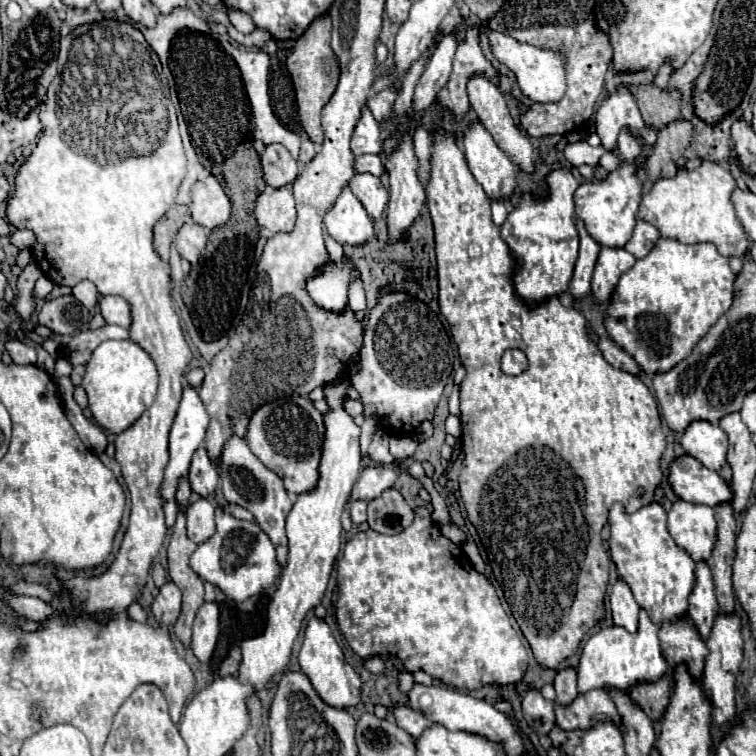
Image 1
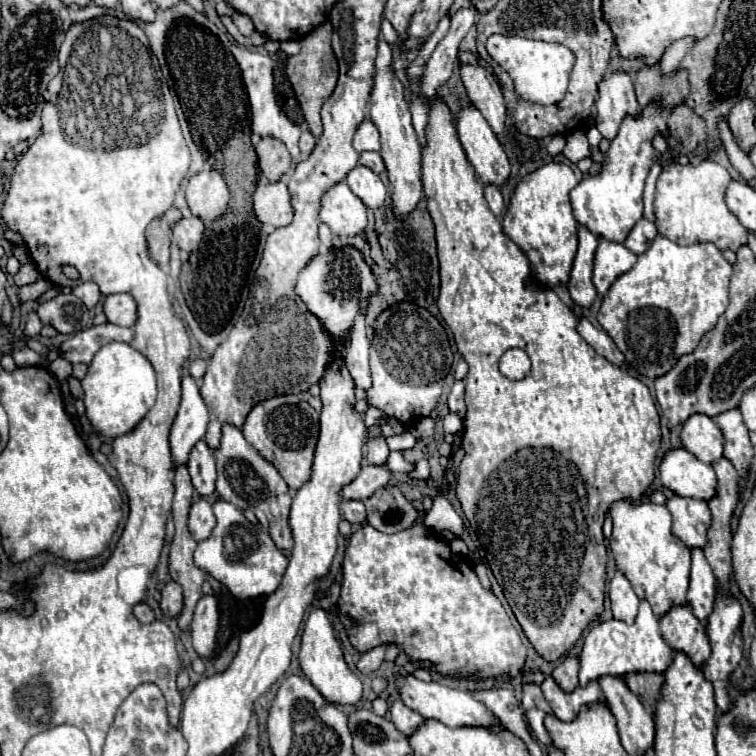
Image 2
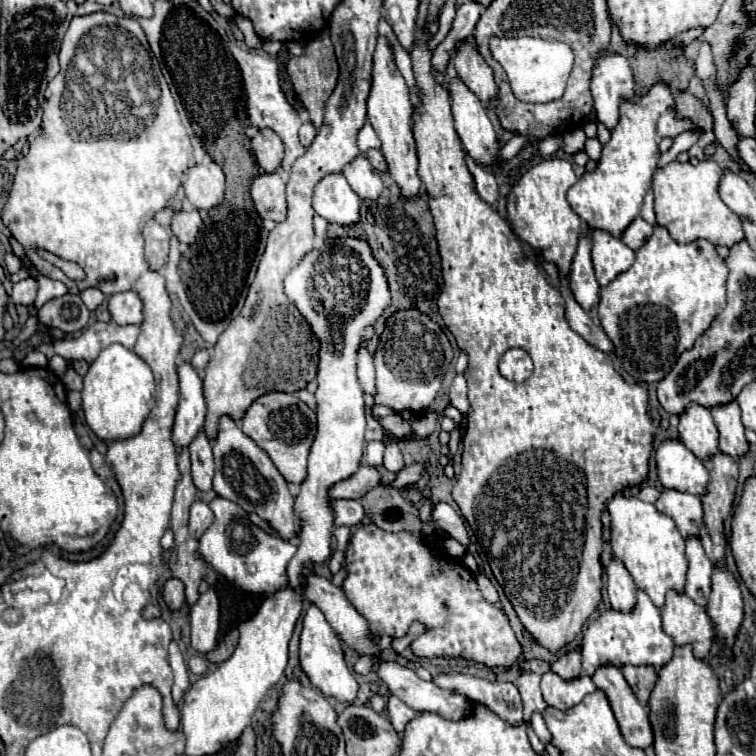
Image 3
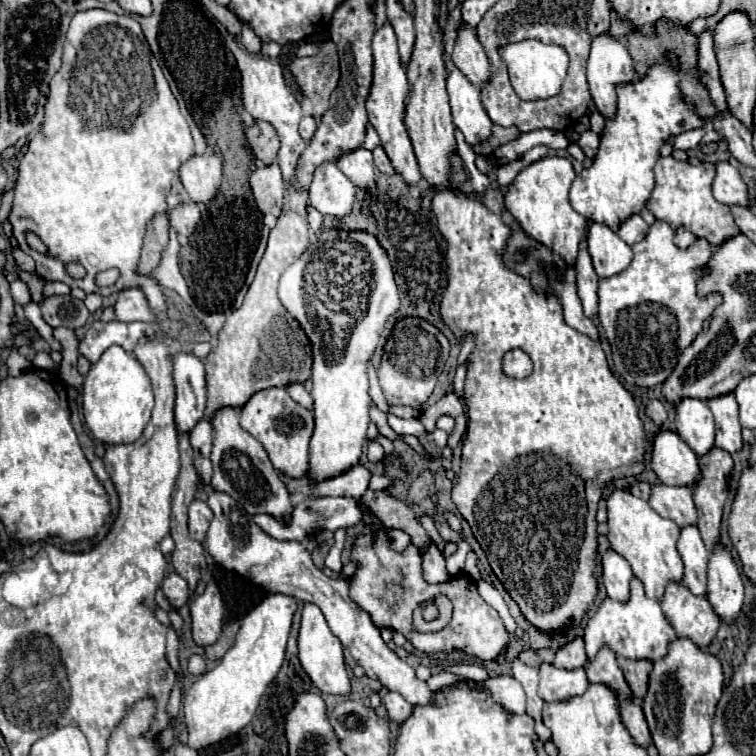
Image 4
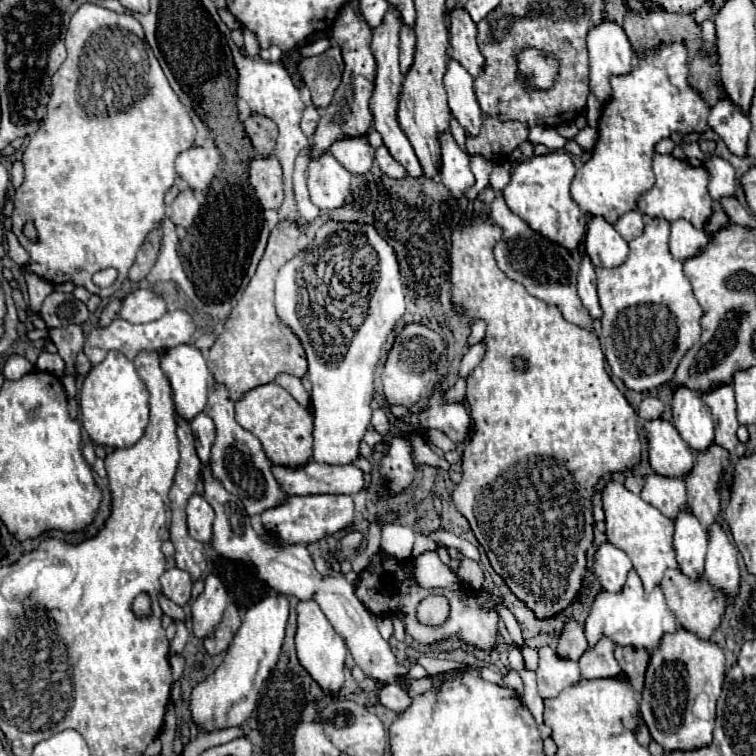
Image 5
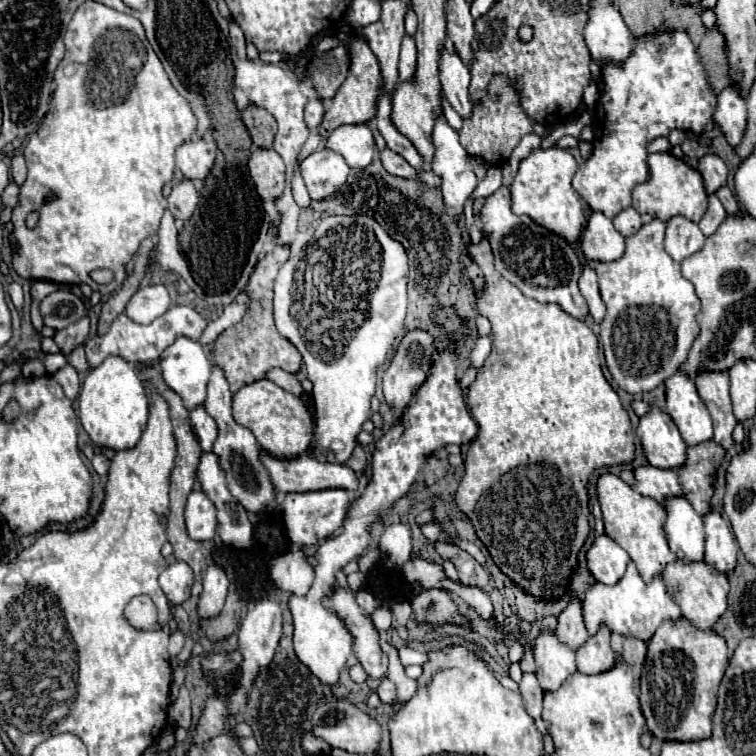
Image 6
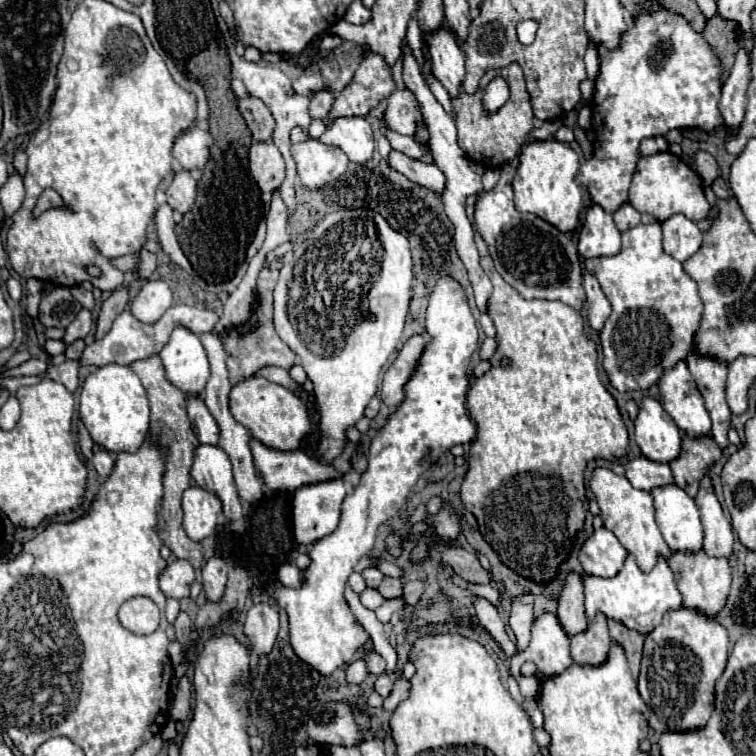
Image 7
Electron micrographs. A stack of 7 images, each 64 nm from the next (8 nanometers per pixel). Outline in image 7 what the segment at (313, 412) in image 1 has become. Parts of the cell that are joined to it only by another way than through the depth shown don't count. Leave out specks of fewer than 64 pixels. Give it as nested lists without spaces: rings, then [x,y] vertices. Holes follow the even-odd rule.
[[[252,376],[236,386],[232,386],[230,392],[230,412],[236,422],[246,426],[252,434],[252,438],[260,440],[268,448],[278,448],[278,450],[298,450],[304,442],[304,438],[310,434],[310,418],[306,412],[306,406],[302,400],[292,394],[290,390],[262,378],[262,376]]]

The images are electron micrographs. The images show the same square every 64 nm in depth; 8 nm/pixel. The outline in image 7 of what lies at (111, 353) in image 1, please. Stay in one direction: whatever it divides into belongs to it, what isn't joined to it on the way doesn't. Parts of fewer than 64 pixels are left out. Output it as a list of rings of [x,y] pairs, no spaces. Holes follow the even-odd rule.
[[[106,364],[86,376],[80,392],[80,420],[92,440],[108,452],[136,452],[150,428],[150,408],[144,386],[130,366]]]

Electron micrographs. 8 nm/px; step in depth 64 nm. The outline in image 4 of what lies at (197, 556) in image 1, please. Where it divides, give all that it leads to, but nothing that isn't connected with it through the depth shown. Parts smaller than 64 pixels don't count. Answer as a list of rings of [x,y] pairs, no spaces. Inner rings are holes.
[[[214,492],[208,498],[208,506],[214,512],[214,520],[206,532],[204,550],[214,558],[216,564],[220,564],[224,570],[236,572],[254,586],[260,586],[268,592],[280,592],[290,594],[302,602],[316,604],[322,614],[326,616],[326,622],[334,636],[350,650],[354,660],[366,670],[366,674],[374,680],[380,680],[382,686],[386,686],[392,692],[398,692],[404,696],[406,702],[412,706],[426,706],[434,704],[434,690],[428,688],[428,684],[420,678],[416,678],[414,668],[408,666],[404,660],[400,660],[380,638],[380,630],[372,624],[370,616],[350,600],[348,596],[348,582],[340,578],[330,578],[322,570],[318,570],[310,558],[310,552],[300,542],[288,542],[288,540],[276,540],[262,532],[260,526],[254,524],[252,516],[228,494]]]

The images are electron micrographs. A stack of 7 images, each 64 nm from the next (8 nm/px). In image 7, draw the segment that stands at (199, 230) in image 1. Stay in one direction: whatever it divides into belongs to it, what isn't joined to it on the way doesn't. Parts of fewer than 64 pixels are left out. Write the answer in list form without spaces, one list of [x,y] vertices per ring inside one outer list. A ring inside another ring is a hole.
[[[186,170],[176,172],[170,188],[166,190],[170,208],[180,214],[190,212],[190,208],[194,206],[194,200],[196,200],[196,184],[198,182],[192,172],[186,172]]]

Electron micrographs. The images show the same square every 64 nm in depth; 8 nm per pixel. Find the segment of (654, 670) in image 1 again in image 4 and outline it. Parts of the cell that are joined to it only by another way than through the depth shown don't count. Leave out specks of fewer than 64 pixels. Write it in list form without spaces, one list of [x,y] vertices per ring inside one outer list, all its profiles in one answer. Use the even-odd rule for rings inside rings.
[[[634,578],[630,582],[630,600],[626,604],[620,604],[620,602],[606,598],[600,604],[598,612],[588,620],[582,638],[586,642],[588,660],[592,660],[604,646],[608,646],[616,656],[624,656],[628,660],[652,660],[654,662],[666,656],[666,648],[670,640],[674,640],[674,636],[676,632],[666,622],[660,602],[650,600],[642,590],[642,582]]]

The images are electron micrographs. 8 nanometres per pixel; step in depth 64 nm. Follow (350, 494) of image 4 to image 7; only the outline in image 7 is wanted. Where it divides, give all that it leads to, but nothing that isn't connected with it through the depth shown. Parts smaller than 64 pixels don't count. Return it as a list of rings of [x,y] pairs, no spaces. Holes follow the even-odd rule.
[[[254,438],[250,448],[256,470],[264,478],[268,490],[274,492],[294,492],[302,488],[302,484],[314,484],[314,480],[334,480],[334,476],[344,476],[332,464],[322,464],[302,450],[280,452]]]

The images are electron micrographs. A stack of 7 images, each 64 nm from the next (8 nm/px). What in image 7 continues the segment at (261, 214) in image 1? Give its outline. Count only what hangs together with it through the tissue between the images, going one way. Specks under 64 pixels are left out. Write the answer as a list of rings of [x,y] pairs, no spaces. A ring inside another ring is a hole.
[[[254,142],[250,146],[250,172],[262,194],[272,194],[282,186],[284,160],[272,142]]]

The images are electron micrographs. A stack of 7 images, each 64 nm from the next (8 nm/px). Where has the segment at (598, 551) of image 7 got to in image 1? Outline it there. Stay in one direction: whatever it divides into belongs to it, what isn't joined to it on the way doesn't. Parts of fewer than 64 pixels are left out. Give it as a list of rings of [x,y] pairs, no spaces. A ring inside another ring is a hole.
[[[618,580],[612,586],[610,604],[612,604],[614,624],[626,628],[628,632],[636,632],[638,630],[638,612],[640,612],[640,606],[636,604],[630,588],[622,580]]]

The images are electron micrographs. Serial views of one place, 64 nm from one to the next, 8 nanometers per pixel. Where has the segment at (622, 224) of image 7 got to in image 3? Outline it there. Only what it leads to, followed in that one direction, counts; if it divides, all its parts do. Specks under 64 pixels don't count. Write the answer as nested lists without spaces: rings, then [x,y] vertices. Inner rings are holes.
[[[638,216],[638,218],[626,228],[626,232],[622,234],[622,242],[624,242],[628,248],[638,250],[638,248],[642,248],[642,244],[652,236],[652,232],[654,232],[654,226],[648,224],[644,218]]]

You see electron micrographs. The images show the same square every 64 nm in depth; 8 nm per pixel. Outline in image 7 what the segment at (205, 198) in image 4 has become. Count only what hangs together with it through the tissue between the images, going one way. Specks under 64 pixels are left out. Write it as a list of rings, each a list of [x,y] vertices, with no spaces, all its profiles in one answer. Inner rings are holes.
[[[192,128],[176,140],[172,154],[182,168],[202,172],[202,168],[208,164],[212,144],[214,142],[208,132],[202,132],[200,128]]]

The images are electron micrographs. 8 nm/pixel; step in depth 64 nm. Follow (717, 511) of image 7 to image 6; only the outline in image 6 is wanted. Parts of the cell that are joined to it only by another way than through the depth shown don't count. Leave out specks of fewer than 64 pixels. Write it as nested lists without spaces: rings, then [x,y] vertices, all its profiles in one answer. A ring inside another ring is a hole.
[[[710,512],[704,516],[704,528],[706,528],[706,564],[714,568],[714,572],[722,572],[726,578],[730,572],[734,572],[736,554],[738,554],[738,542],[728,526],[726,520],[718,512]]]

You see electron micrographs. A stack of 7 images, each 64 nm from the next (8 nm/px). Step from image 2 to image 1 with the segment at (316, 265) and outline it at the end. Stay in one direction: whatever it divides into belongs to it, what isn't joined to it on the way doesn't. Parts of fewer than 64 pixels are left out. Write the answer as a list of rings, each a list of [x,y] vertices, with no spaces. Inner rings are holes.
[[[346,260],[344,268],[338,268],[334,262],[328,264],[322,274],[314,276],[308,280],[306,290],[312,296],[312,300],[326,310],[334,310],[334,312],[342,312],[344,306],[348,304],[348,282],[354,278],[354,272],[350,272],[352,260]]]

